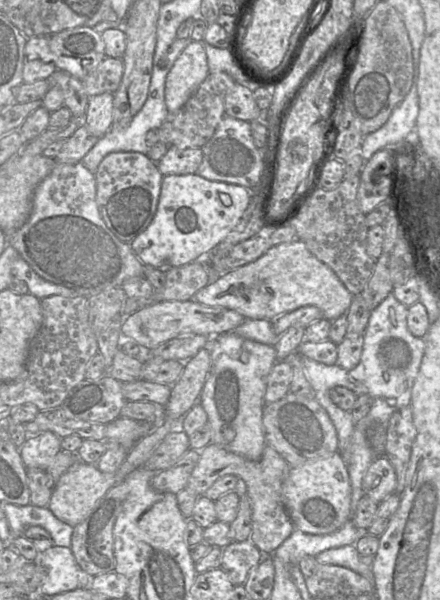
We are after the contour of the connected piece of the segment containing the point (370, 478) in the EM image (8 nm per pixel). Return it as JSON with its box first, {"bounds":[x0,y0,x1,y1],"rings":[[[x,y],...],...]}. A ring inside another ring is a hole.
{"bounds":[362,455,397,503],"rings":[[[383,455],[377,456],[368,467],[362,482],[364,495],[380,503],[395,493],[397,476],[391,462]]]}

